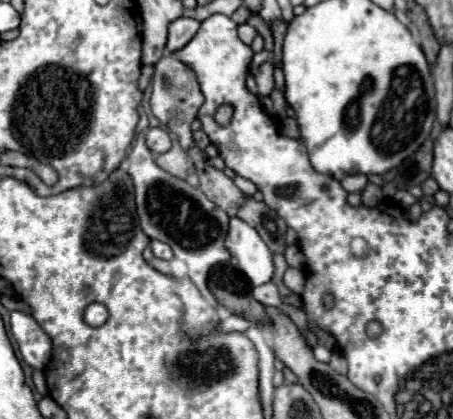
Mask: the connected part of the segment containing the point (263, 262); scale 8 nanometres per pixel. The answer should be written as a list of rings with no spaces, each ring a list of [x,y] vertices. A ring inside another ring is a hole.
[[[237,216],[229,220],[229,232],[225,238],[225,248],[237,258],[239,268],[251,280],[253,286],[265,284],[273,276],[273,254],[261,240],[255,228]]]

